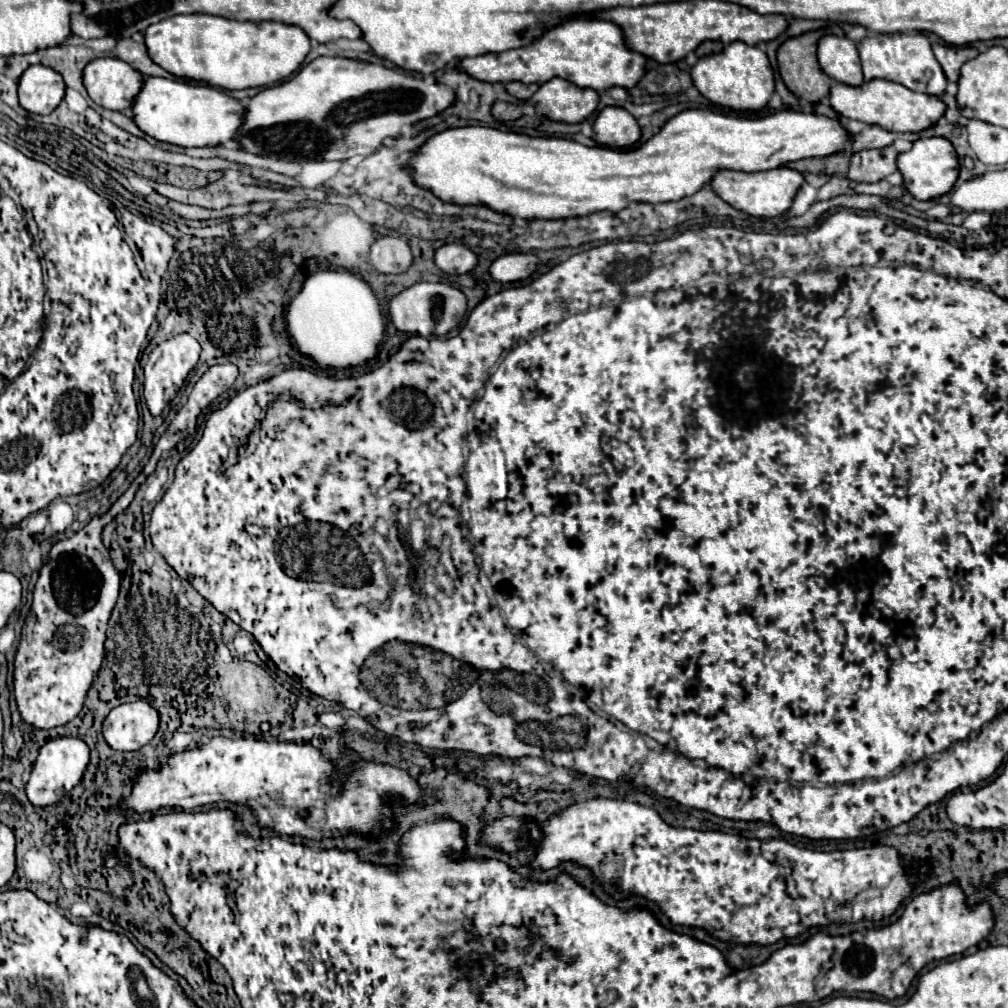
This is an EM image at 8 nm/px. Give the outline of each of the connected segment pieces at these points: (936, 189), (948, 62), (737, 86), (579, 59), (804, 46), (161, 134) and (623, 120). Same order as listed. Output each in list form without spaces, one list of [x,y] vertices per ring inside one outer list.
[[[920,138],[912,142],[912,148],[908,152],[898,154],[898,170],[904,176],[904,188],[916,198],[916,200],[934,200],[950,192],[954,186],[958,172],[960,172],[960,160],[944,138]]]
[[[934,44],[932,46],[936,60],[940,62],[946,78],[950,82],[958,82],[960,68],[964,62],[978,56],[978,50],[972,46],[948,46],[948,44]]]
[[[740,40],[728,44],[718,54],[700,58],[692,68],[692,80],[700,94],[710,102],[732,110],[760,110],[768,104],[774,92],[774,72],[768,56],[760,48],[748,46]]]
[[[578,18],[550,28],[540,40],[534,40],[524,48],[464,58],[462,68],[470,76],[484,82],[506,84],[518,80],[524,84],[544,84],[550,78],[558,76],[570,80],[578,88],[592,88],[596,92],[604,92],[612,86],[634,88],[646,74],[646,60],[646,56],[626,48],[624,32],[618,24],[600,18]]]
[[[810,32],[786,40],[778,48],[778,68],[786,88],[812,104],[828,96],[832,80],[822,72],[816,58],[818,34]]]
[[[144,76],[142,88],[132,104],[132,118],[136,126],[148,136],[186,148],[196,146],[216,146],[220,142],[230,142],[232,132],[240,126],[240,116],[244,116],[244,106],[234,98],[212,86],[192,86],[182,80],[168,80],[158,76]]]
[[[606,106],[598,112],[594,124],[594,142],[610,148],[628,148],[640,140],[636,118],[620,106]]]

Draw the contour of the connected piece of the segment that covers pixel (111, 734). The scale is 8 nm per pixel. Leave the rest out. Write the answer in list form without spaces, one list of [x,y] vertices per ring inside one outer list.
[[[144,700],[116,706],[104,720],[104,738],[114,750],[140,750],[158,732],[158,712]]]

